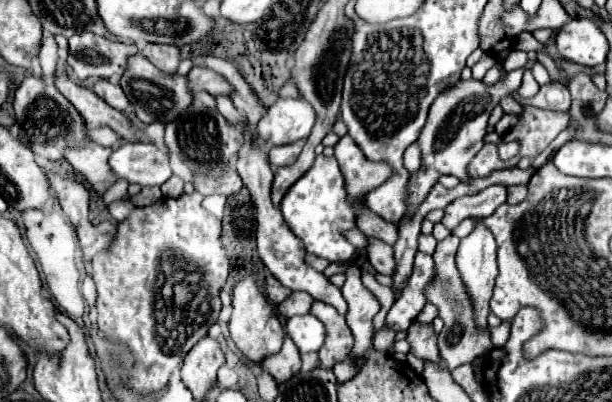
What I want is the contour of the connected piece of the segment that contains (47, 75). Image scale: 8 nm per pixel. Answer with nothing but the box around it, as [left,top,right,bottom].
[39,36,57,82]

